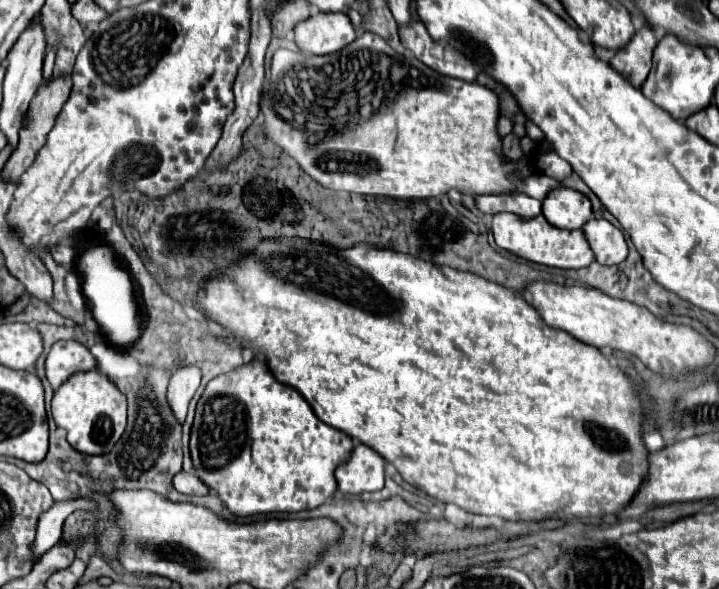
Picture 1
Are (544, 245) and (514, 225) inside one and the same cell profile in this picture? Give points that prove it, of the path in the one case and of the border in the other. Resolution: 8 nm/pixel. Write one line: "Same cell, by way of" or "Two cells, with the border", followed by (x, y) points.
Same cell, by way of (531, 252)

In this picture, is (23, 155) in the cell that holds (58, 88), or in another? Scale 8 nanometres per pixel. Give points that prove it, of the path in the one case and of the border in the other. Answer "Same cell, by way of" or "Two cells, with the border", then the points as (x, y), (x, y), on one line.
Same cell, by way of (25, 147)

